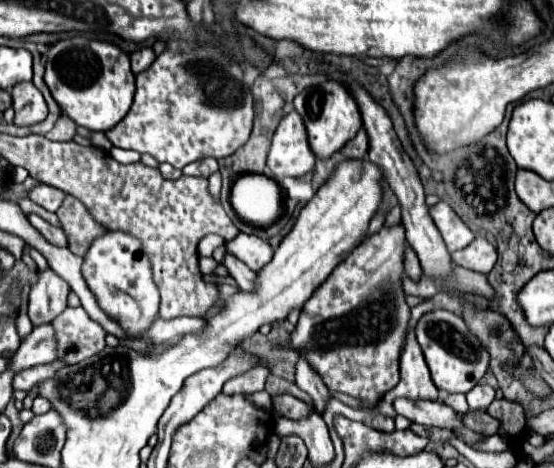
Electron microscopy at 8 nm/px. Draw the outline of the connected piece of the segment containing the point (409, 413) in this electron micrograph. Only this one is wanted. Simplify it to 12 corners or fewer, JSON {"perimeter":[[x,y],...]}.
{"perimeter":[[400,400],[398,414],[426,428],[448,428],[468,446],[484,434],[466,428],[442,402]]}

